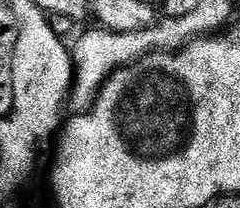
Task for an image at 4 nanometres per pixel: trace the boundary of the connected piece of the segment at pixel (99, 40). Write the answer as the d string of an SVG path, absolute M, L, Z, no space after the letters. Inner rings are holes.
M167 19L166 24L155 23L153 28L136 30L132 34L120 34L105 30L86 32L78 40L78 45L73 45L72 59L74 62L74 83L70 89L69 107L74 110L86 110L93 104L98 91L104 86L106 79L117 70L128 64L135 64L145 56L154 52L168 52L177 50L183 44L195 39L196 32L189 28L185 19Z

